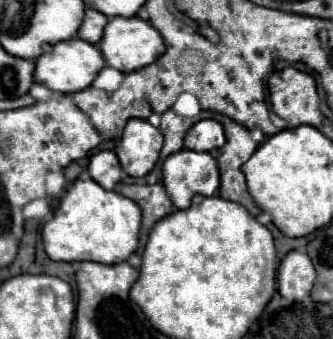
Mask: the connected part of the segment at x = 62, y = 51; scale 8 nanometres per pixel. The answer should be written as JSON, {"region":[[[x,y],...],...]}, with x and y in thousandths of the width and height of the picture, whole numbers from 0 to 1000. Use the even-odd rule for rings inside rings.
{"region":[[[207,115],[207,121],[171,127],[165,139],[135,139],[129,162],[111,174],[105,239],[135,251],[153,268],[231,274],[231,268],[249,268],[249,263],[273,257],[273,245],[285,239],[291,215],[309,198],[315,198],[315,174],[285,133],[255,127],[249,115]]]}

